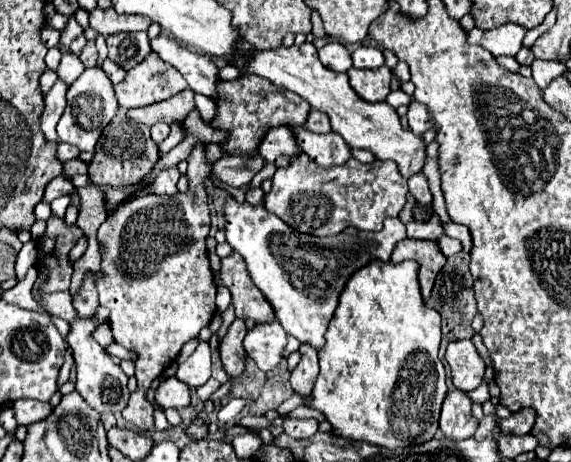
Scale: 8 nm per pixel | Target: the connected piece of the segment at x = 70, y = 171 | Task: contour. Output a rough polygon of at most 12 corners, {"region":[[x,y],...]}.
{"region":[[80,158],[64,164],[64,176],[88,174],[88,164]]}

